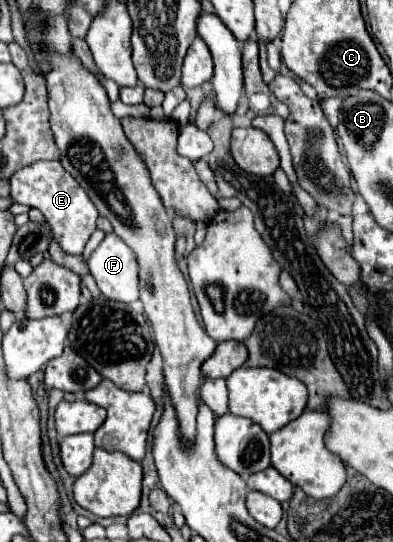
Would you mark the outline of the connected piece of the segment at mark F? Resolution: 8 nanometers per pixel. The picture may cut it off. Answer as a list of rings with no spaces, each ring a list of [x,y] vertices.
[[[106,234],[88,258],[90,274],[100,292],[118,302],[138,300],[138,264],[134,252],[118,234]]]

